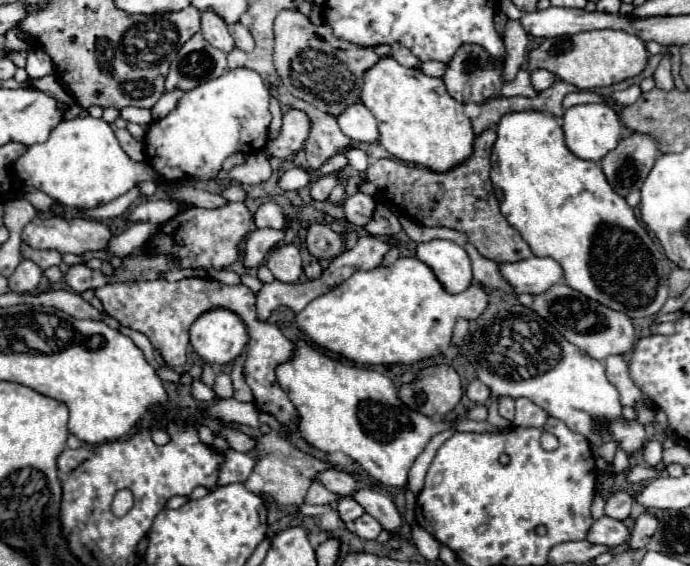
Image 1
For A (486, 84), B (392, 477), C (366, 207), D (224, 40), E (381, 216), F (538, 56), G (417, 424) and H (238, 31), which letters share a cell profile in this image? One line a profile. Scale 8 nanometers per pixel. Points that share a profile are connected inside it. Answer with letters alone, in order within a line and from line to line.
A
B G
C
D
E
F
H

